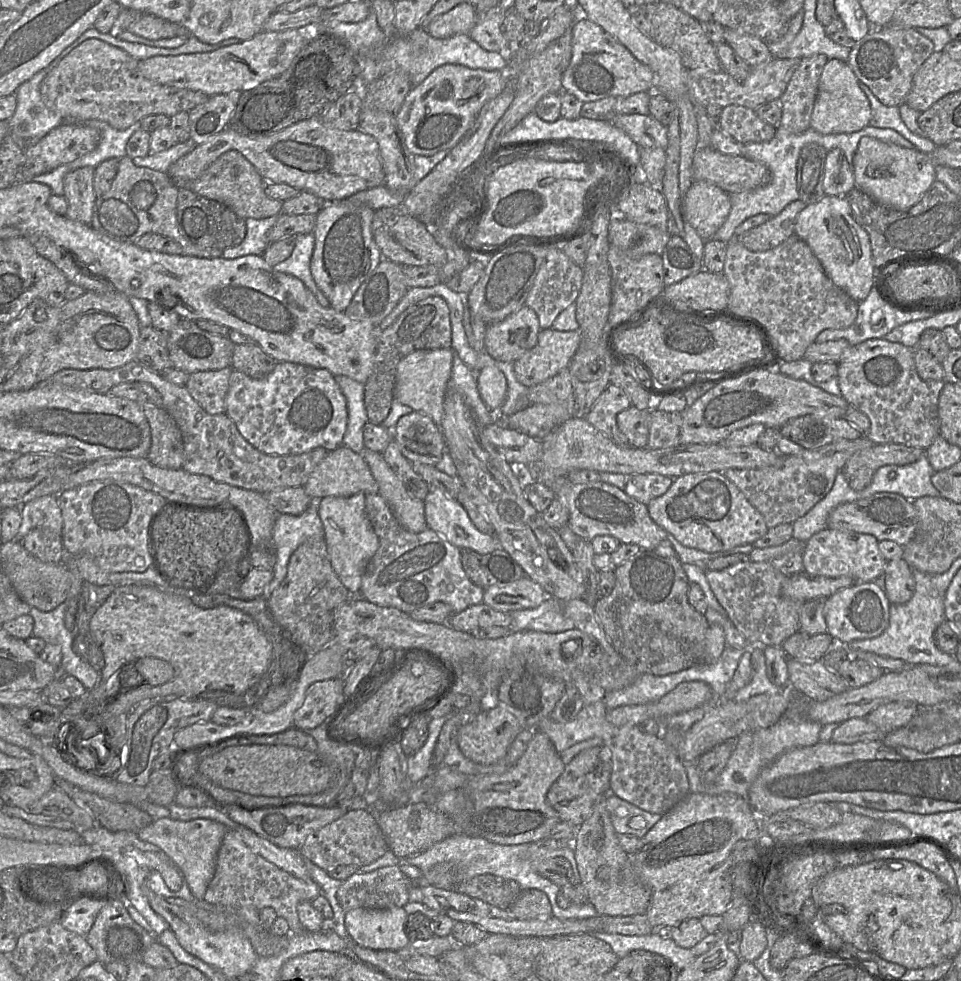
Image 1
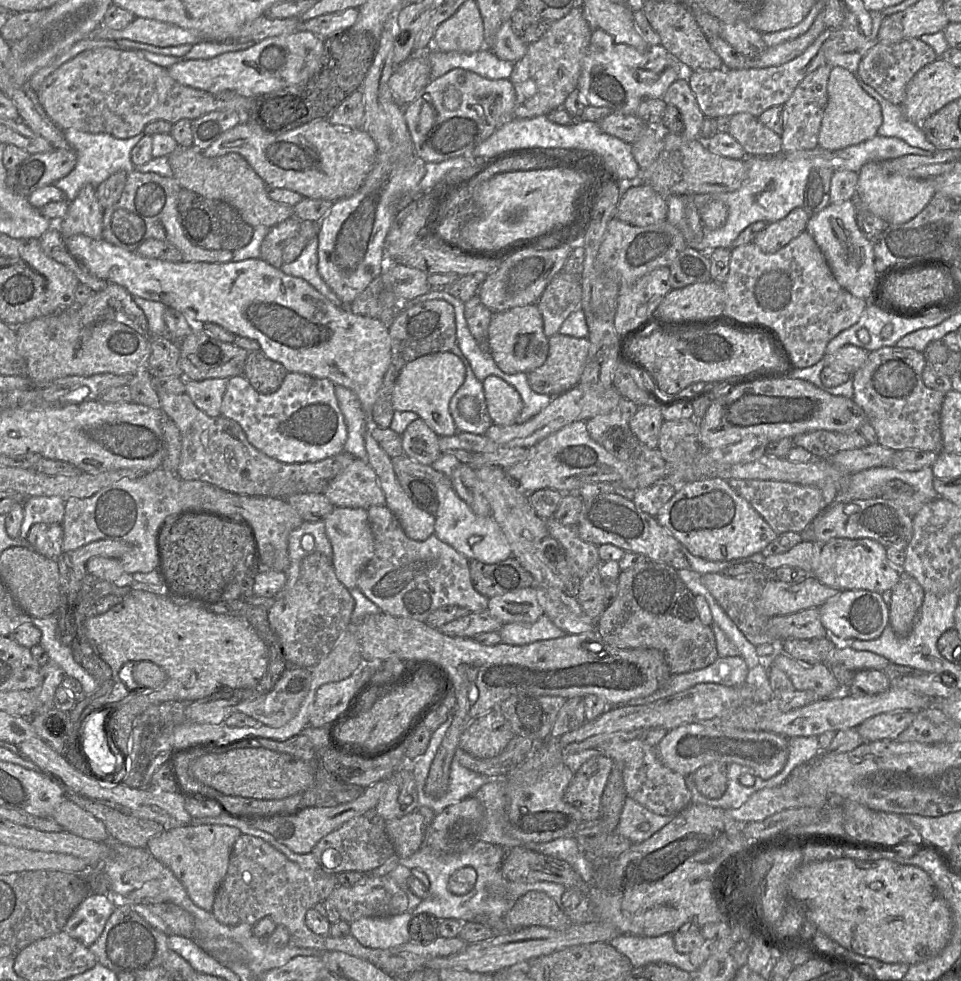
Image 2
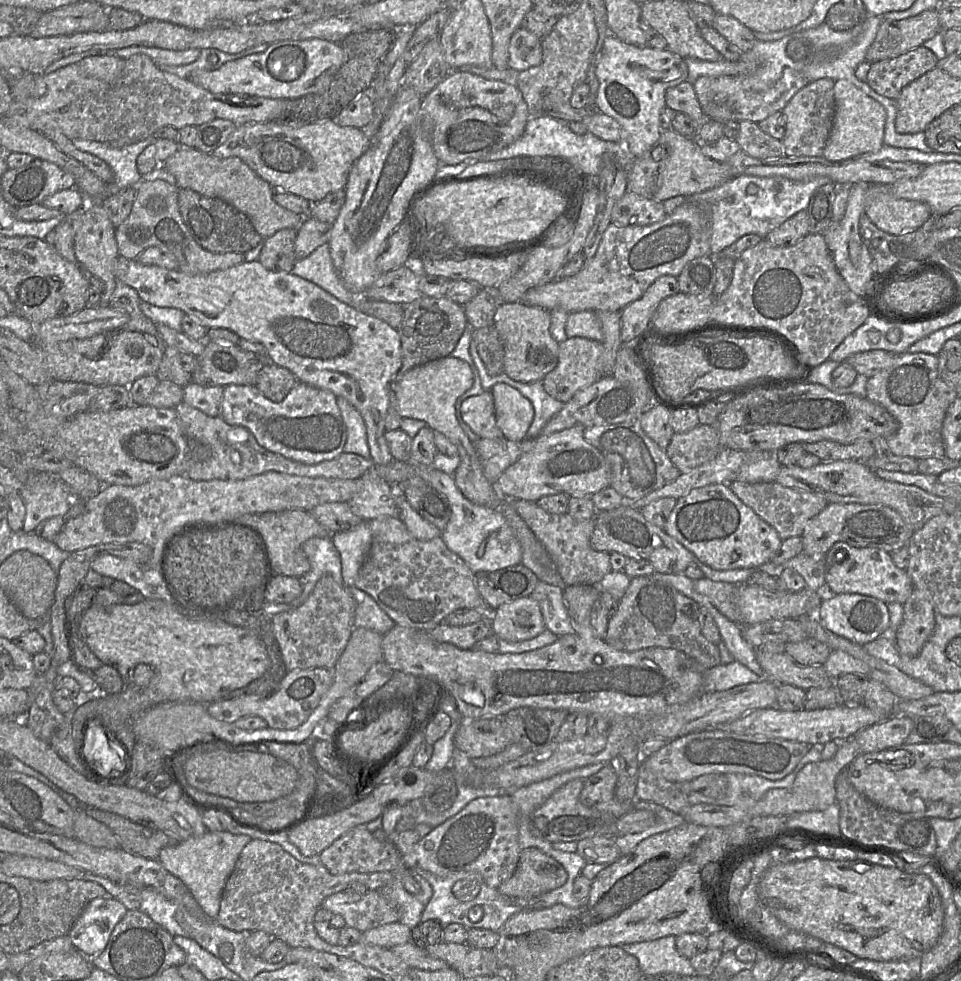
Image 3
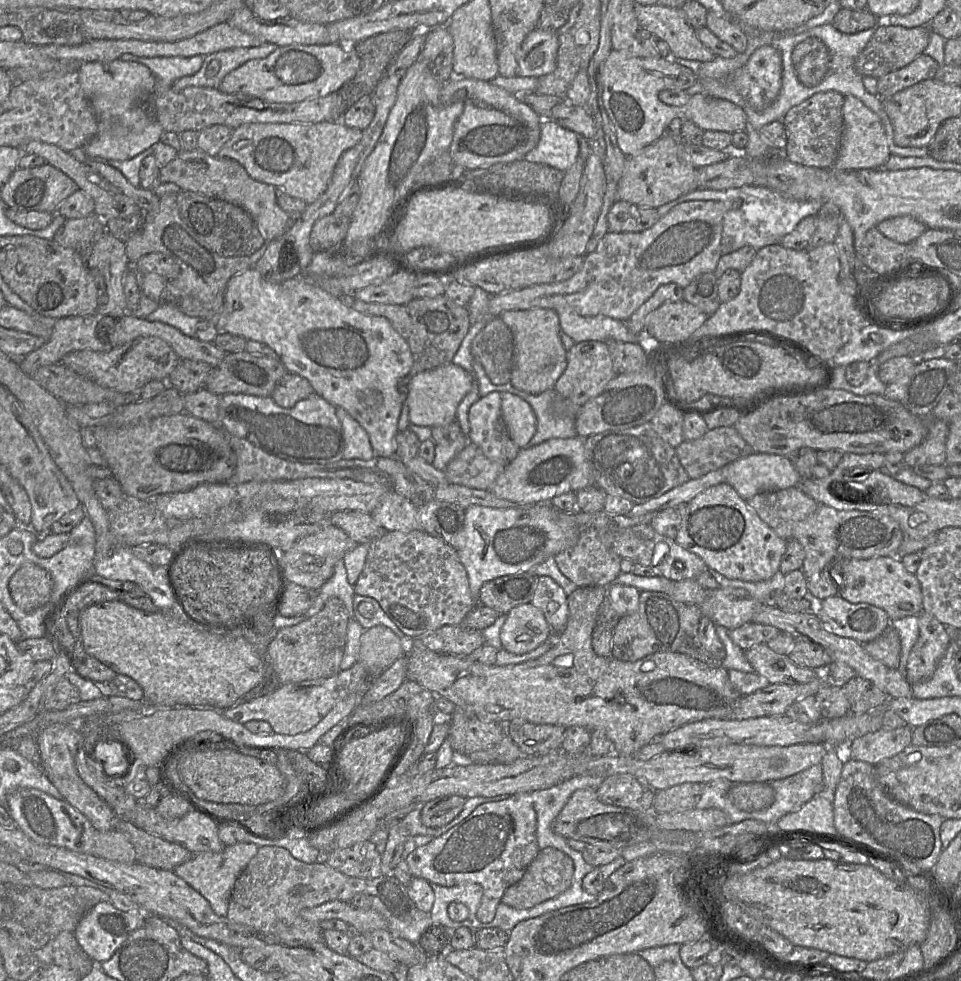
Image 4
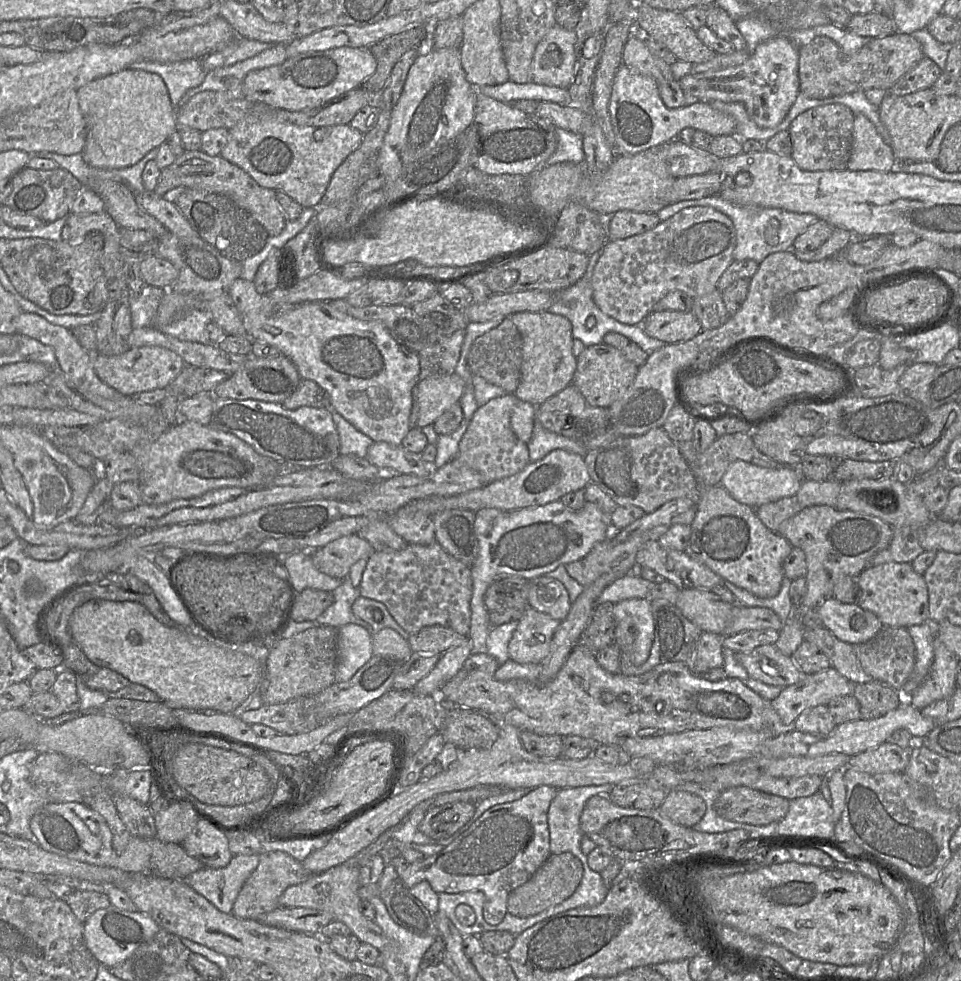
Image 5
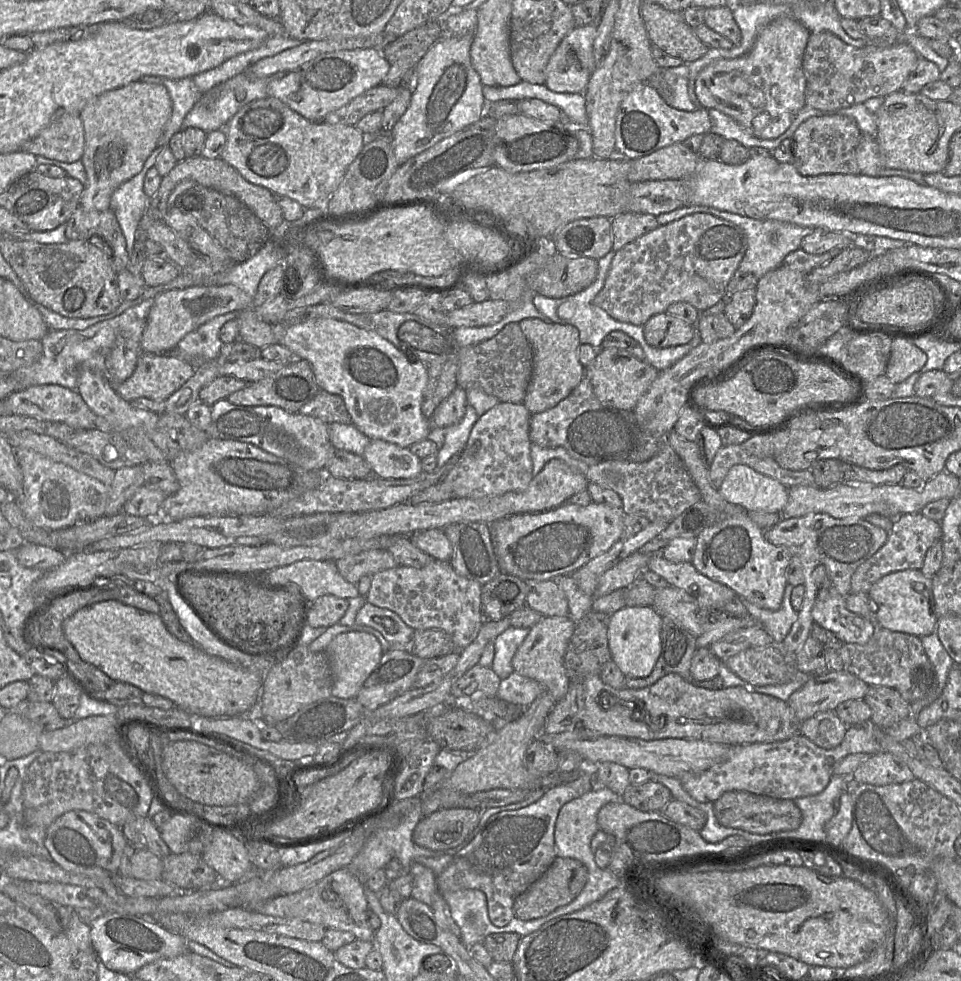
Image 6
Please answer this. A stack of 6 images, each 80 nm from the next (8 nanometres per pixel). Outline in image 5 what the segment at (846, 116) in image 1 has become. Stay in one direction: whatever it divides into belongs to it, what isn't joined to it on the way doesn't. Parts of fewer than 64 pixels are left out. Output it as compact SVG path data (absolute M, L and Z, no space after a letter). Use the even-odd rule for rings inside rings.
M863 114L854 115L853 141L847 170L889 172L896 164L892 149Z

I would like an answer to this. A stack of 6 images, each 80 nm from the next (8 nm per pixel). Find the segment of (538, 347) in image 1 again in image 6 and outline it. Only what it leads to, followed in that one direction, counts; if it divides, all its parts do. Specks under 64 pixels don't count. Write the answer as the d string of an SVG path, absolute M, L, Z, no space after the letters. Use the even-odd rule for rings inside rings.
M600 348L595 359L584 367L584 377L593 387L597 399L605 406L624 411L633 411L640 397L656 379L659 371L621 349Z

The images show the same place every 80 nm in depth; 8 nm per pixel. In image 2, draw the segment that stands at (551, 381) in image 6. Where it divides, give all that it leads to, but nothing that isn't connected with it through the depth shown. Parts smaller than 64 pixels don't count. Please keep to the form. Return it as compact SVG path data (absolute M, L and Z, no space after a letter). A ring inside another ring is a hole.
M536 304L494 313L487 333L487 344L497 366L508 374L528 374L542 366L548 356L549 342L544 333L542 314Z

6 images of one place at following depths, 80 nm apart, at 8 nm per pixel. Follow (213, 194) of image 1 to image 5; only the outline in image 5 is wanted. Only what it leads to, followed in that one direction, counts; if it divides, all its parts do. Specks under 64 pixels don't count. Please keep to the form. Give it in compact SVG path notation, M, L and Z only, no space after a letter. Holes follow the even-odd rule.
M201 149L185 151L176 157L173 164L161 170L154 193L163 197L169 190L179 186L231 198L240 208L251 214L265 228L270 237L280 234L287 222L275 196L275 191L260 186L246 171L220 155L210 156Z

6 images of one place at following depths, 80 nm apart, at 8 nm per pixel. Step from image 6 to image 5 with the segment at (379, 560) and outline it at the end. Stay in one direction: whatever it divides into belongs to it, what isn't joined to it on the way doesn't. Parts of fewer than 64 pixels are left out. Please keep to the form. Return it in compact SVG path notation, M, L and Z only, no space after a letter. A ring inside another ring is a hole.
M359 535L340 537L329 544L310 551L315 568L333 578L348 577L351 566L360 559L368 559L374 552L369 542Z

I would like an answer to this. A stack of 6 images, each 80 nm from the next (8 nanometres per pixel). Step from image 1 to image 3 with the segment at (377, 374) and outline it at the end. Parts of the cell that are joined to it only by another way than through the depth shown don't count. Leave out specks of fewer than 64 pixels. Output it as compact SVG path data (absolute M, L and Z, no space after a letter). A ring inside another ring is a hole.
M422 296L412 303L402 306L404 316L397 329L401 339L402 365L389 384L390 405L385 420L386 431L400 429L401 425L402 417L397 412L396 382L399 382L408 370L416 366L451 355L468 325L464 306L455 303L447 296Z

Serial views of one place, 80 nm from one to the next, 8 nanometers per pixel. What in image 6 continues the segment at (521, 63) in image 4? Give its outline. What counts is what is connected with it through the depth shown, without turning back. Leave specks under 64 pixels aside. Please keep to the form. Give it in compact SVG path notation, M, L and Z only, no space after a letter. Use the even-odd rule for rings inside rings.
M594 25L576 27L560 42L546 67L546 87L558 93L584 93L596 69L596 35Z

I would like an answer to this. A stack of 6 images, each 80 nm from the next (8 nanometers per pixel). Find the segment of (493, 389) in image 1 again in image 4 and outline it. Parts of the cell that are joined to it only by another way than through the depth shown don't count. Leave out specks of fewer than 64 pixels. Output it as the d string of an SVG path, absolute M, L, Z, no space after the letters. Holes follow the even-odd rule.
M509 392L500 395L501 412L509 436L518 447L527 447L536 430L536 417L531 405Z

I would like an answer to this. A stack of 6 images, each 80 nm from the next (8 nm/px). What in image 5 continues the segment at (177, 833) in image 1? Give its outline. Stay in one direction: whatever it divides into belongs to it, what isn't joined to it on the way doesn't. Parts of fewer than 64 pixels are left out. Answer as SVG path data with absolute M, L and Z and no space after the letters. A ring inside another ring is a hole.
M233 855L223 868L204 866L184 881L218 910L232 914L234 902L259 863L259 855Z

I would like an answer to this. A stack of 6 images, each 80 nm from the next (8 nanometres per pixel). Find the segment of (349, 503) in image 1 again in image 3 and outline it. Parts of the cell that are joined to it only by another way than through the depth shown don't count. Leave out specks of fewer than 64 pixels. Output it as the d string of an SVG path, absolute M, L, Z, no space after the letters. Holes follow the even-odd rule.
M362 520L349 530L334 532L330 539L340 556L343 581L351 588L371 548L369 521Z

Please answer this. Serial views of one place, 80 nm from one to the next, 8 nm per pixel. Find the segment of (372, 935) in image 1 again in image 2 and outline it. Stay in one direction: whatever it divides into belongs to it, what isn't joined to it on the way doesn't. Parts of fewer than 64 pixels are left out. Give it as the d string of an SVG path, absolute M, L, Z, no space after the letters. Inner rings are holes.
M411 913L389 917L362 917L349 923L350 933L369 948L389 949L409 942Z

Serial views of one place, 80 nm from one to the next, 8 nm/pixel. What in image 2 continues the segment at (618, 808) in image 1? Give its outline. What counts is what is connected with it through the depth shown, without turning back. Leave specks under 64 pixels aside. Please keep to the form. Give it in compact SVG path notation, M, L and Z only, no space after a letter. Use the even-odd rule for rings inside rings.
M626 798L620 814L616 833L629 839L633 845L639 844L667 825L673 816L656 814L631 798ZM643 822L649 824L646 831L639 830Z

